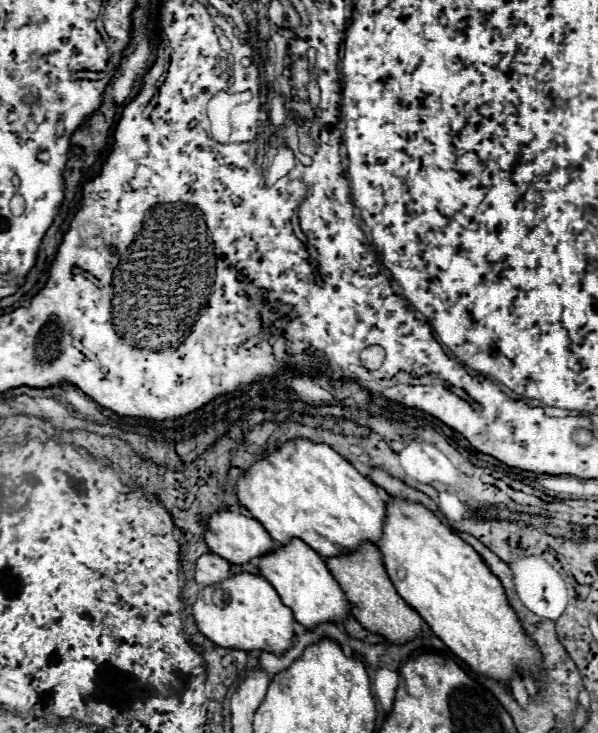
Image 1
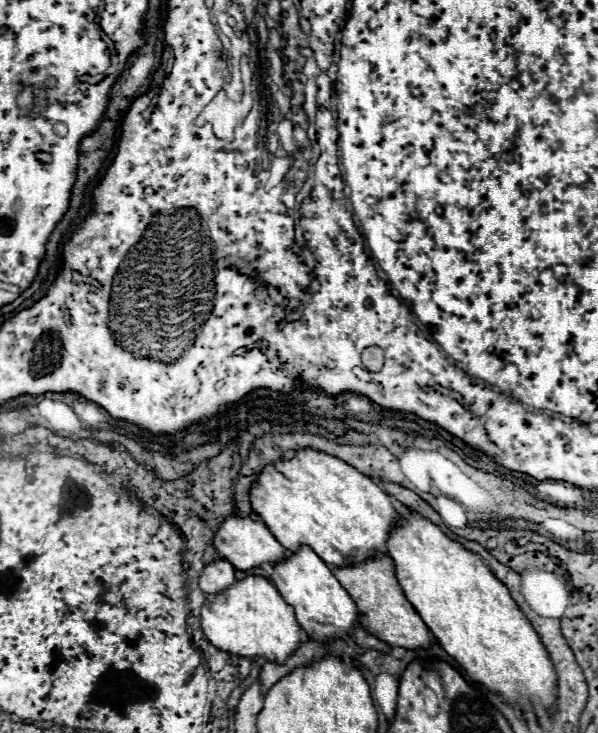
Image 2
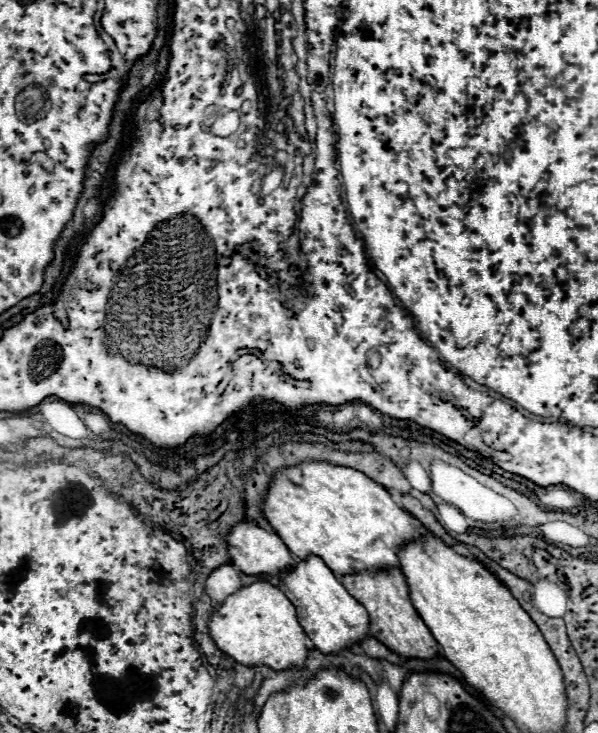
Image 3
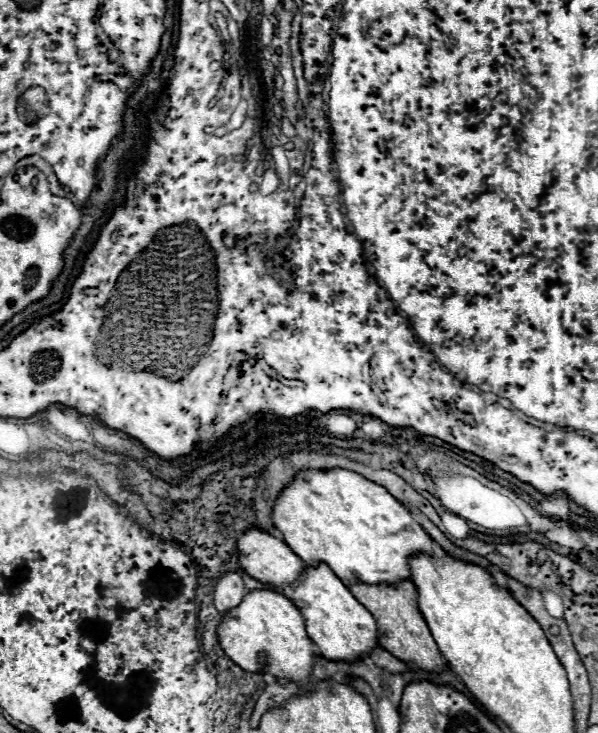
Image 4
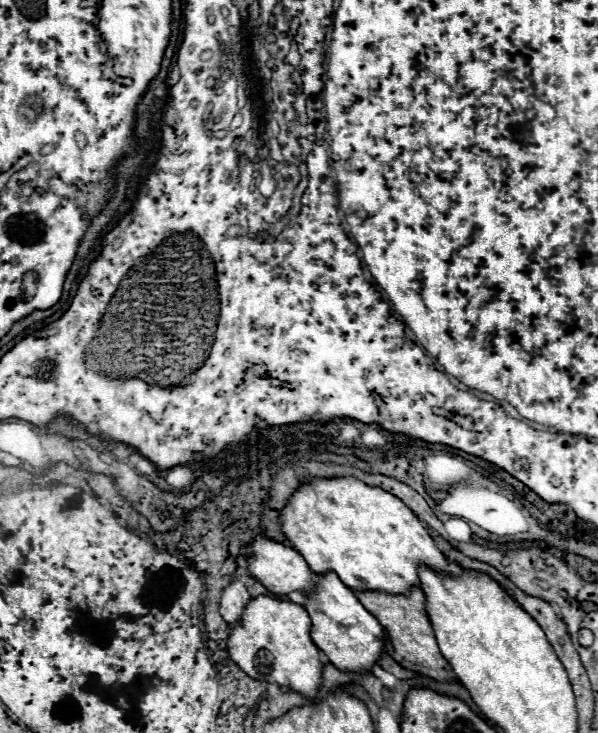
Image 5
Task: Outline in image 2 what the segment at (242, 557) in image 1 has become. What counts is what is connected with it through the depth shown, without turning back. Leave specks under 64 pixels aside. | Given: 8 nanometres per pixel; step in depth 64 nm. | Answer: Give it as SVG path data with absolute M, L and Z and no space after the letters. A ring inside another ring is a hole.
M230 516L220 524L220 528L216 530L216 536L214 536L214 546L222 554L222 558L226 558L238 570L262 568L264 564L274 566L274 564L282 562L288 552L264 524L250 520L250 518L240 518L240 516Z

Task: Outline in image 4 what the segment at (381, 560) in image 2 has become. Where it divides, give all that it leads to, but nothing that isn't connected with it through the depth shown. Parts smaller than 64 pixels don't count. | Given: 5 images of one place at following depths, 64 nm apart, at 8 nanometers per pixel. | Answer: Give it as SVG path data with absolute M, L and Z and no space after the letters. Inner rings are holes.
M404 580L398 586L384 586L384 584L370 586L370 584L358 582L358 584L350 584L348 588L360 600L360 604L364 604L376 618L378 642L382 648L386 648L392 656L400 658L402 662L414 662L420 670L426 670L432 674L444 672L446 660L442 658L442 654L428 630L428 624L418 608L418 592L410 580Z

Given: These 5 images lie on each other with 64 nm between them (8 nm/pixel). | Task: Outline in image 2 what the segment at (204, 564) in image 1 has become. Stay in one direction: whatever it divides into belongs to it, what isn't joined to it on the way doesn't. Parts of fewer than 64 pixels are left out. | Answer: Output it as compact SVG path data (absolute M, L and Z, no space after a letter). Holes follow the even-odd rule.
M218 560L212 562L204 568L202 576L200 576L200 588L206 594L216 594L216 592L224 592L224 588L230 588L236 582L234 576L234 566L226 560Z

